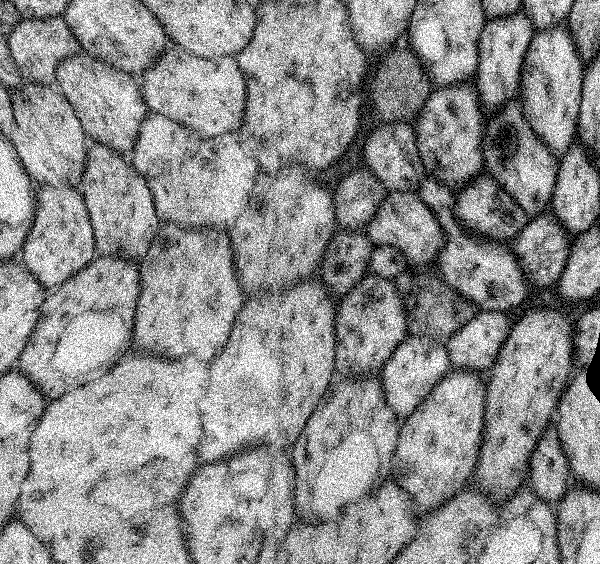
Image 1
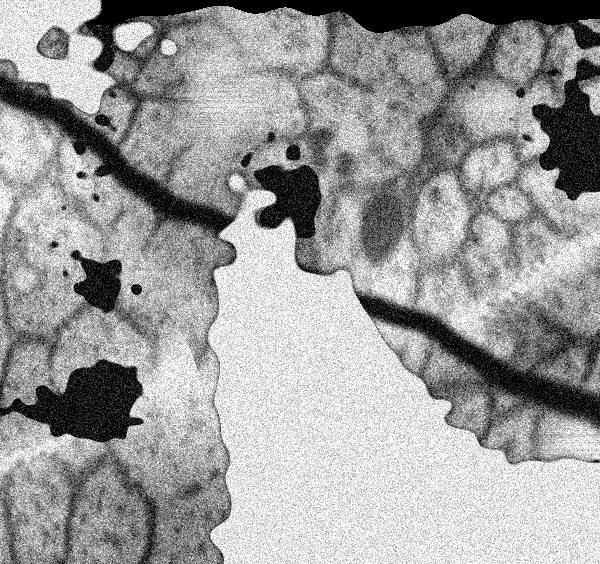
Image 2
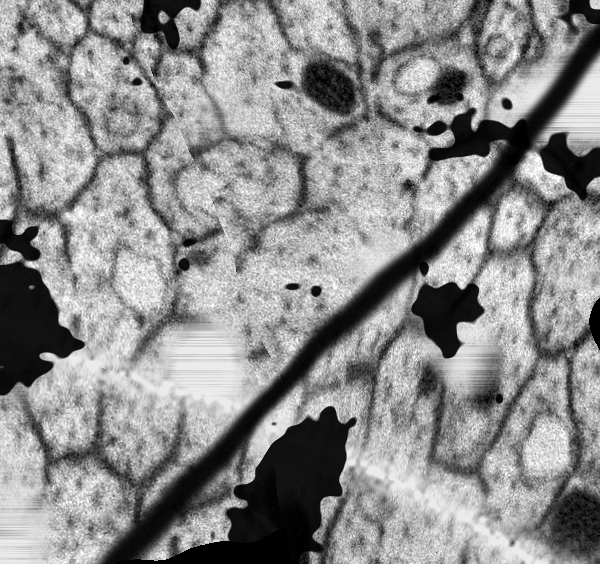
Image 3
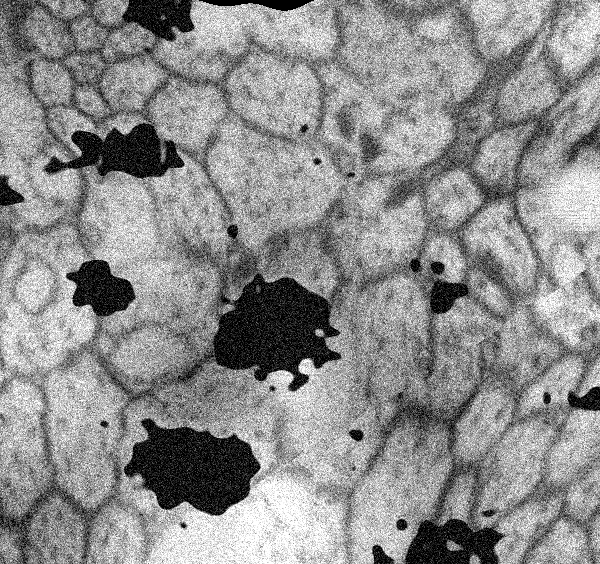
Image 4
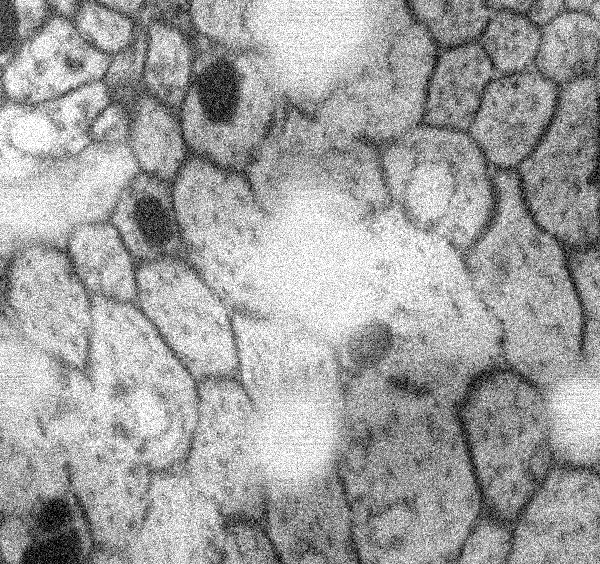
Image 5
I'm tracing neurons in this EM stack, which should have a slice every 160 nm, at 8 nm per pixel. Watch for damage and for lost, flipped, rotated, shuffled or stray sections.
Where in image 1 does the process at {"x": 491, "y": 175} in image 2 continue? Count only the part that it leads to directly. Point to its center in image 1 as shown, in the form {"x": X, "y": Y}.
{"x": 392, "y": 159}

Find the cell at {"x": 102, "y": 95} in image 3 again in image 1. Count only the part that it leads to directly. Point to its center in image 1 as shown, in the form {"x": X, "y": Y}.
{"x": 59, "y": 245}

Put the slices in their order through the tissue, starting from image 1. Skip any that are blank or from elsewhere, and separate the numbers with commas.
1, 4, 2, 5, 3

